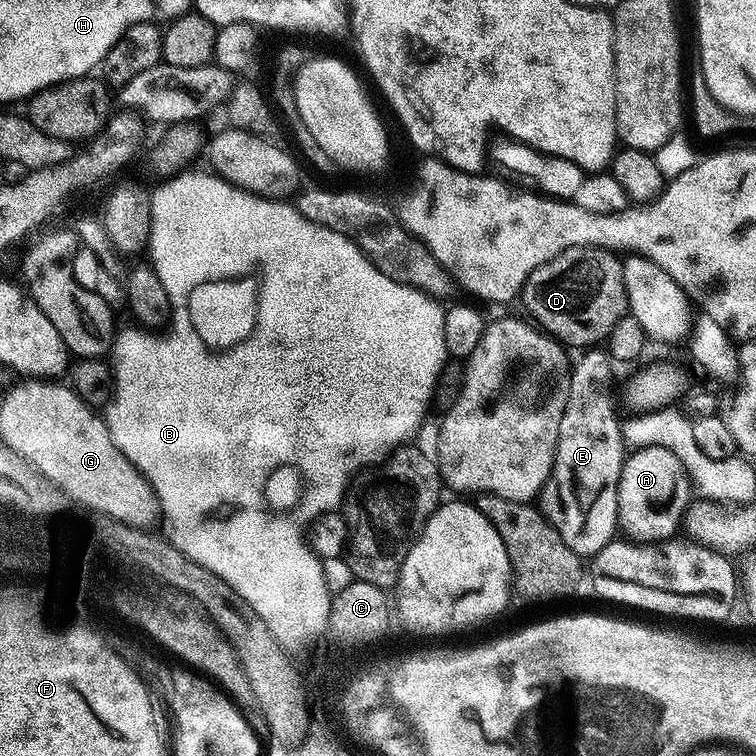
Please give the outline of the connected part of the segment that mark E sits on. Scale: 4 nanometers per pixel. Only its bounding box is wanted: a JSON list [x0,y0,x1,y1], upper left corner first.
[538,346,626,558]

